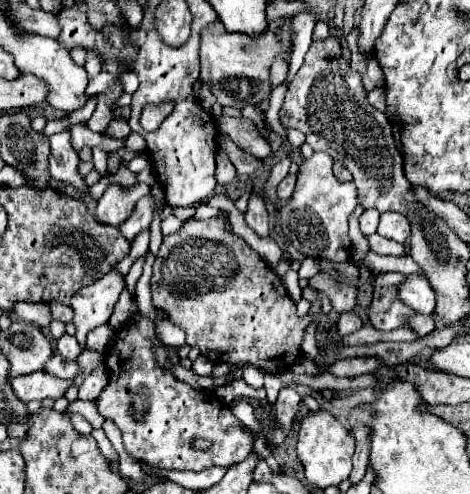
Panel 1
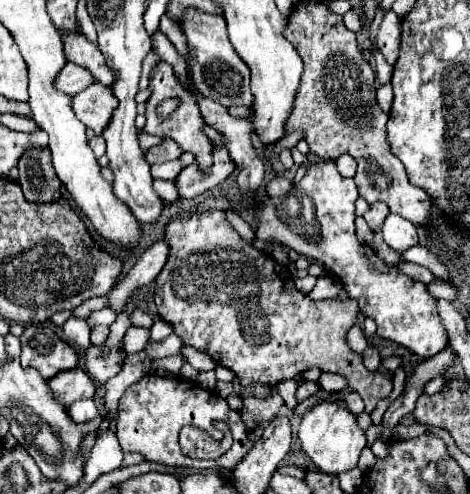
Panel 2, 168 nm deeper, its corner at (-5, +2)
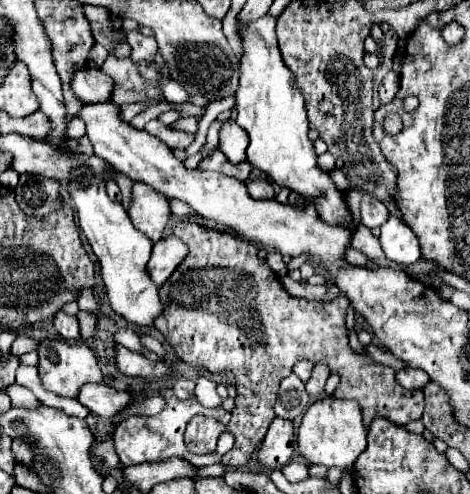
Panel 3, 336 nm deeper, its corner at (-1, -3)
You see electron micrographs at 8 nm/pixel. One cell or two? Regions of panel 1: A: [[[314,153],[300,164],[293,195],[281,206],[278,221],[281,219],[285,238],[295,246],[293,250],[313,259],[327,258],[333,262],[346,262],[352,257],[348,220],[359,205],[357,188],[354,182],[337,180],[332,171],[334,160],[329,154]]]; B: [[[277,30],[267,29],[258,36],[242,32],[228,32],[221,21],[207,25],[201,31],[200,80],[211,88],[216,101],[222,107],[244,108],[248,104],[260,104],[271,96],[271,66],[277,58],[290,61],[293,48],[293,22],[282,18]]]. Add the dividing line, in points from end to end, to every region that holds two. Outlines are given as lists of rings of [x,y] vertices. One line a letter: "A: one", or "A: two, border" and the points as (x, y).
A: one
B: one

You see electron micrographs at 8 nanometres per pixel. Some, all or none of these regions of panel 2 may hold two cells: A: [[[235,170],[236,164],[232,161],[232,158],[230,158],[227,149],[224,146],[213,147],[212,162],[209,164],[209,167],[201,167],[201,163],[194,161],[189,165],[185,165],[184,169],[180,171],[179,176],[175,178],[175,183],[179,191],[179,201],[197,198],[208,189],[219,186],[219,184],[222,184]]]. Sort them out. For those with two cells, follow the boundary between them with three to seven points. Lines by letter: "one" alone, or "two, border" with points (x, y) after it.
A: one

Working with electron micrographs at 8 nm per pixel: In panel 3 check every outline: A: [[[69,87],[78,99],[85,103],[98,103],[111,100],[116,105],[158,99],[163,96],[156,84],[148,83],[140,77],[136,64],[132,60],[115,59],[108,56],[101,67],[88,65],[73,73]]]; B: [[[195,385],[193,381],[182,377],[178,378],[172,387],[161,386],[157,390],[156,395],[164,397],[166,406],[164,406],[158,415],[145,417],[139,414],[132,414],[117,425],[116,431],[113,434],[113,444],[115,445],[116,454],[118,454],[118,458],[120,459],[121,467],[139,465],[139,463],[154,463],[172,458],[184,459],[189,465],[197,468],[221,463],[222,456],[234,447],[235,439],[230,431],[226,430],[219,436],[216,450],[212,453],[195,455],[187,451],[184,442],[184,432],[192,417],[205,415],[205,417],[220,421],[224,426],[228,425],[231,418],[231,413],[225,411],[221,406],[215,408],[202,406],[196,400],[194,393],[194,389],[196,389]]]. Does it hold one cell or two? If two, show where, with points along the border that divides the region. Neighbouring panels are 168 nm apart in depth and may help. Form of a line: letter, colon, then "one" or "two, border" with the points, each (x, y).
A: two, border (99, 67), (112, 80), (111, 99)
B: two, border (171, 387), (171, 390), (179, 398), (195, 396)

